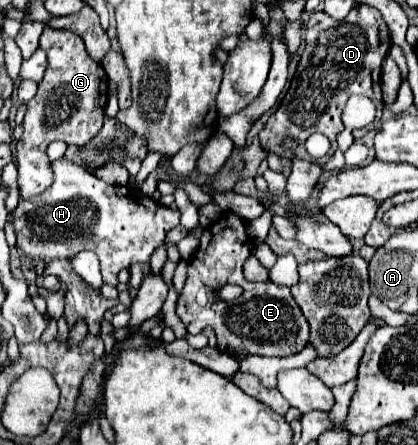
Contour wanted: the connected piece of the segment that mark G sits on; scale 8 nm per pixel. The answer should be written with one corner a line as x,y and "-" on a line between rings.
44,28
40,48
48,54
48,68
36,96
28,102
28,112
22,124
24,134
16,144
20,198
34,198
52,186
52,166
46,156
48,144
64,140
74,146
86,146
104,124
104,106
108,100
108,78
104,68
88,56
78,34

